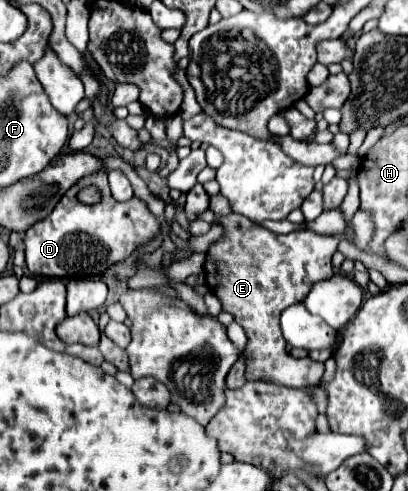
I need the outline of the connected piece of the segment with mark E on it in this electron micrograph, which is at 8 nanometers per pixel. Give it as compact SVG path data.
M236 213L216 215L214 223L222 225L224 233L206 253L206 285L212 287L214 295L222 303L222 309L228 311L234 321L246 331L248 381L264 379L296 389L318 385L324 375L324 363L312 361L310 357L290 357L284 337L280 335L278 319L286 307L300 303L316 281L330 279L334 275L332 255L338 249L340 235L318 235L314 231L294 231L288 235L278 235Z

